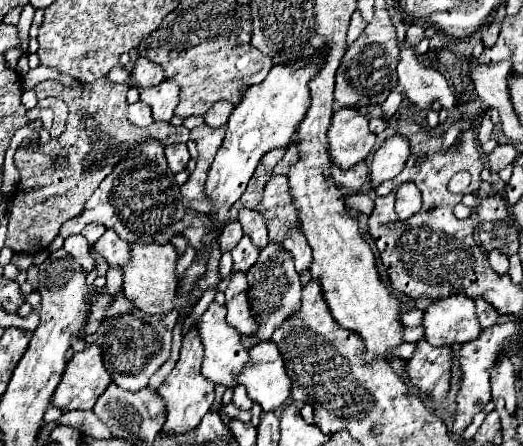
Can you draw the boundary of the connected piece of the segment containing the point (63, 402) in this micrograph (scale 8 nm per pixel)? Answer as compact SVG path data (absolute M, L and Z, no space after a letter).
M89 345L67 361L51 405L63 413L73 409L93 409L95 401L109 387L109 383L111 375L103 367L101 349L97 345Z

